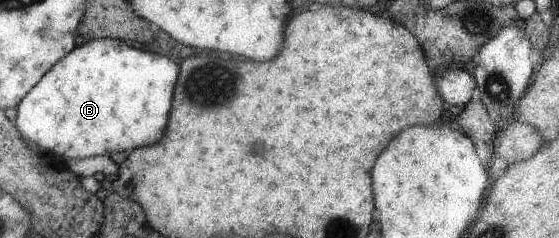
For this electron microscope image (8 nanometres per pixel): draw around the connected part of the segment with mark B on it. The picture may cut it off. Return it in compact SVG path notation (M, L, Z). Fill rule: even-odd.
M94 39L61 58L24 97L17 106L16 126L24 139L64 156L66 161L133 151L160 140L171 112L176 76L178 66L164 56L133 48L122 39Z

